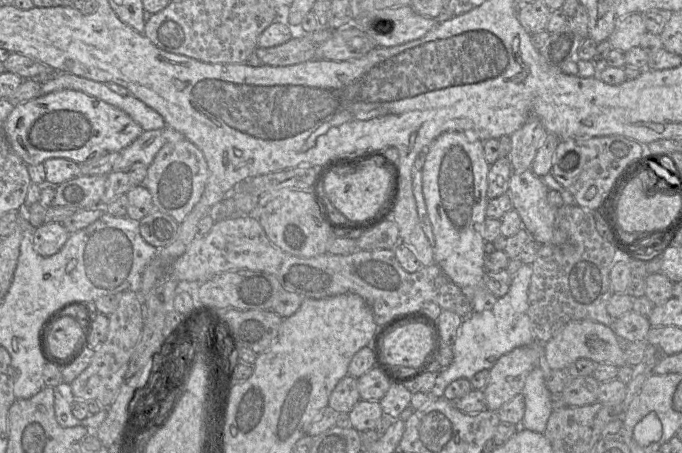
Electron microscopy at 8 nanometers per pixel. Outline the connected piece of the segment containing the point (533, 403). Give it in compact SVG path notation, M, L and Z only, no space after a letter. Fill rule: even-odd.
M542 345L542 365L535 367L526 378L522 395L525 399L525 413L520 424L520 428L525 428L534 432L544 433L547 421L553 411L551 405L551 393L545 384L545 369L550 369L544 366L543 363L543 345Z

